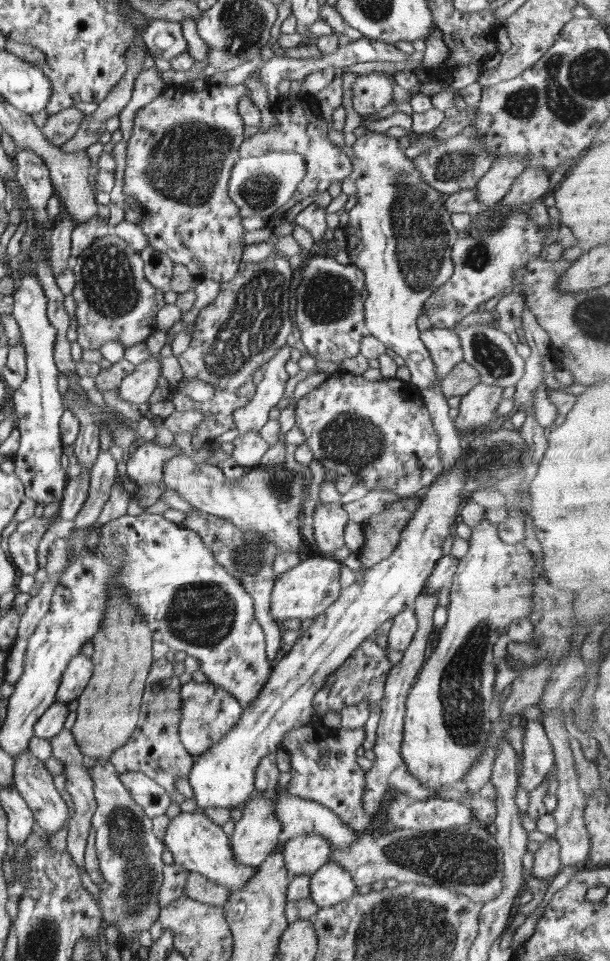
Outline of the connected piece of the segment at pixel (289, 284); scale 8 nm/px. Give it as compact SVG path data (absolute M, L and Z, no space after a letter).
M272 252L268 258L264 258L264 260L259 260L258 262L241 261L236 276L234 276L234 278L232 278L229 282L220 284L220 291L216 300L200 311L194 326L192 342L190 342L188 349L178 357L178 362L182 367L182 372L184 373L185 379L199 378L200 380L204 380L204 382L209 382L214 387L214 396L206 401L196 401L189 396L185 396L181 390L177 390L177 392L172 395L172 398L169 398L169 395L166 398L166 400L170 400L170 402L174 403L174 406L178 411L198 410L202 412L204 416L204 423L200 423L199 427L194 427L191 433L193 437L191 445L193 446L194 451L198 451L200 448L209 444L210 442L214 442L218 435L222 435L225 432L235 428L232 414L234 414L235 410L246 406L255 395L256 384L254 384L252 381L252 375L254 375L254 372L258 369L263 368L266 363L274 358L276 354L278 354L278 350L284 348L287 342L291 340L292 330L295 327L294 314L296 307L296 290L298 288L298 284L300 284L301 276L302 266L291 269L290 262L287 260L287 257L283 256L283 254Z

